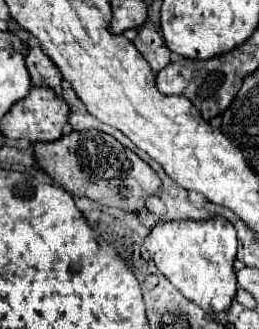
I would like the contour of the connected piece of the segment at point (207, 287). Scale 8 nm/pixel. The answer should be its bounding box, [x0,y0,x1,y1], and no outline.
[144,217,236,311]

